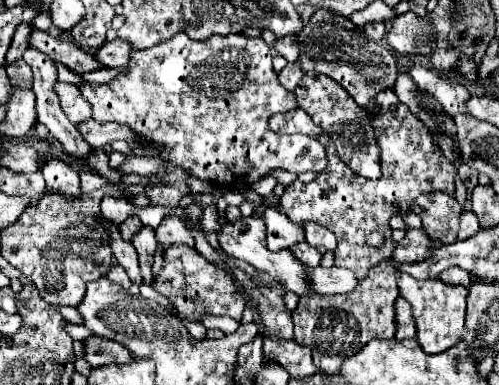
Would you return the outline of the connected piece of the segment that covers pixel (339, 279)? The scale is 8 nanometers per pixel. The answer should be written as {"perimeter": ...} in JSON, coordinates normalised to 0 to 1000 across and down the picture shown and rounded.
{"perimeter":[[[631,694],[623,704],[623,735],[631,735],[631,751],[639,766],[675,766],[675,761],[703,761],[719,730],[703,699],[687,694]]]}

